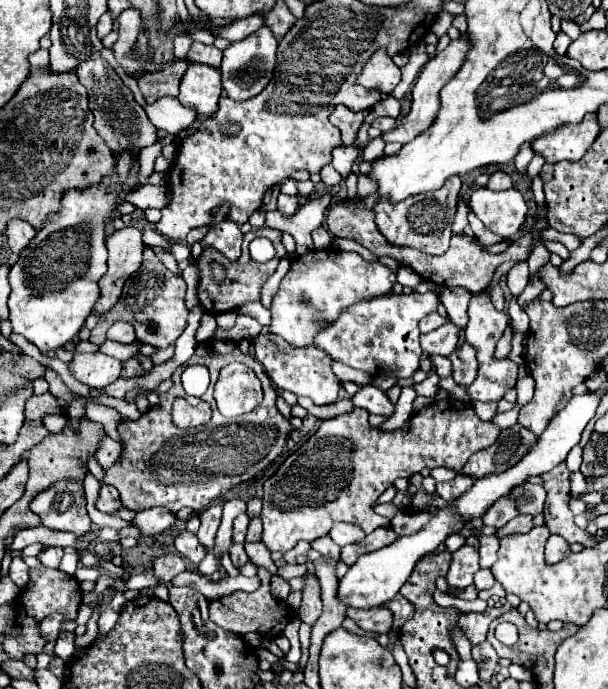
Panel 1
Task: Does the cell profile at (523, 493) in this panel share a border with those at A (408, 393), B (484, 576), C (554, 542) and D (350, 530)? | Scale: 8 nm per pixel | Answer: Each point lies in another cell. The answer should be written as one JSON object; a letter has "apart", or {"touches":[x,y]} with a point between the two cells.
{"A":"apart","B":"apart","C":"apart","D":"apart"}

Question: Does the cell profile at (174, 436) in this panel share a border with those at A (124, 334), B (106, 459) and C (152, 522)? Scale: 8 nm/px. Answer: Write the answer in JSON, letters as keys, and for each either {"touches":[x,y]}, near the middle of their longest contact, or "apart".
{"A":"apart","B":{"touches":[119,457]},"C":{"touches":[157,506]}}

